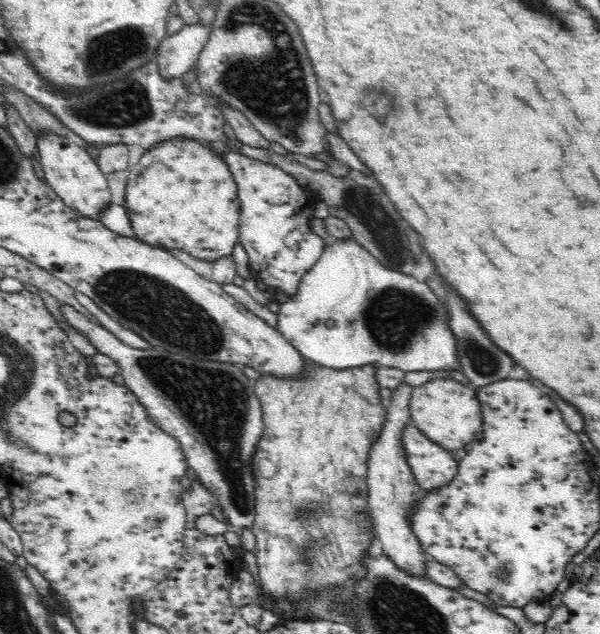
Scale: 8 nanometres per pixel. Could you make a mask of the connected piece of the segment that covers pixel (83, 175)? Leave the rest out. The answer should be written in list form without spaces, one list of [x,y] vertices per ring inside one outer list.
[[[43,131],[37,140],[40,164],[45,182],[66,207],[73,208],[88,218],[99,218],[100,212],[110,203],[110,187],[98,162],[90,155],[88,148],[64,138],[57,132]]]

